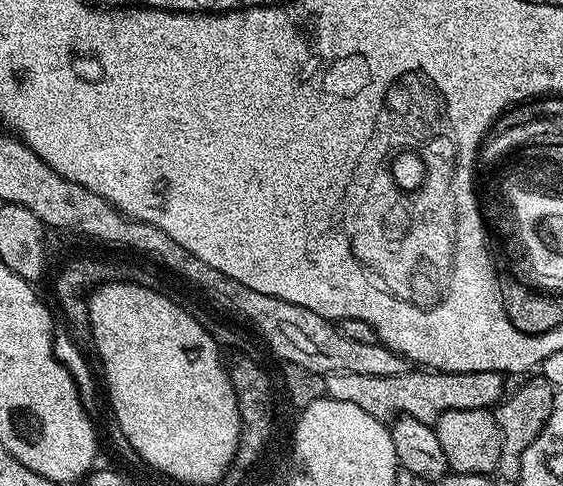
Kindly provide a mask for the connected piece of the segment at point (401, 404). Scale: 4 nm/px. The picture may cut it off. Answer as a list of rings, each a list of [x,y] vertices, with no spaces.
[[[411,368],[408,373],[399,376],[359,376],[351,372],[331,374],[325,378],[325,392],[335,400],[359,404],[363,412],[382,420],[404,416],[433,424],[448,410],[483,410],[496,407],[506,393],[505,382],[506,375],[498,374],[495,370],[447,374],[444,370]]]

